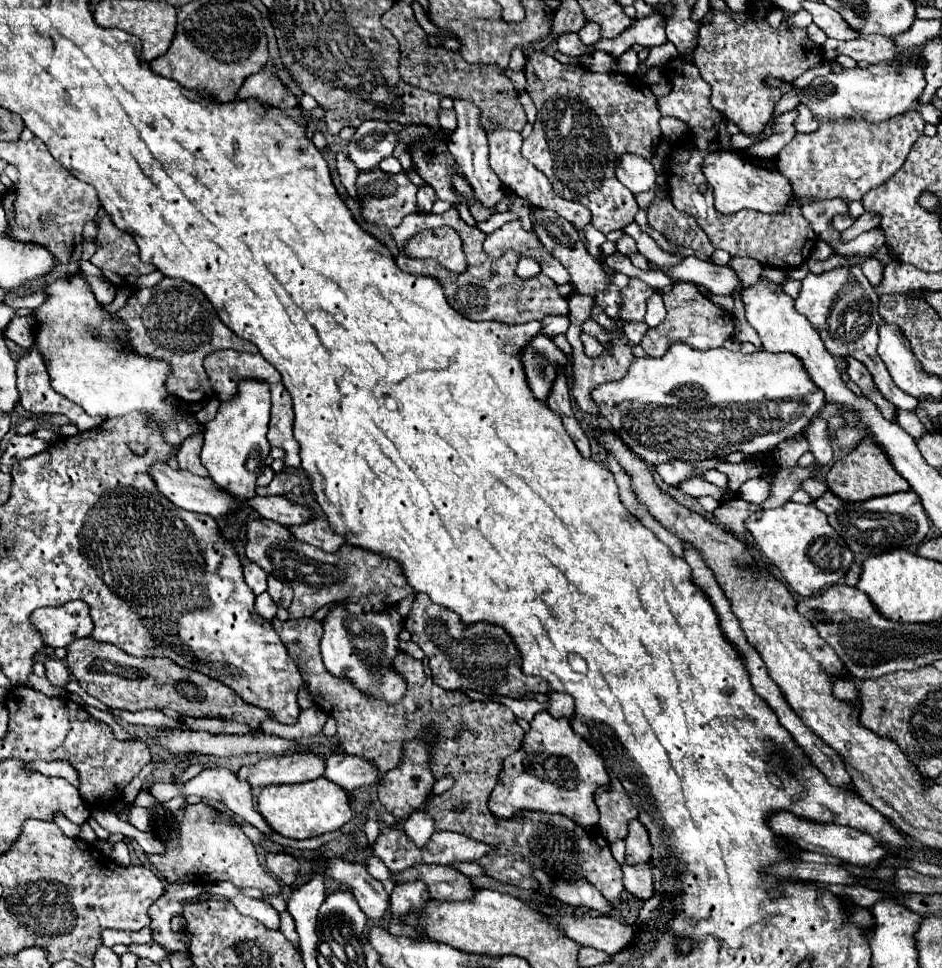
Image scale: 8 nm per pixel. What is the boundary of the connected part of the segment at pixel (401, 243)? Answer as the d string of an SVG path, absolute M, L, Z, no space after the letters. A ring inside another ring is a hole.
M447 210L443 214L425 214L425 212L415 212L403 218L403 222L391 230L399 254L397 254L397 266L405 272L413 272L413 274L427 274L427 276L435 276L441 286L445 288L445 296L447 302L465 318L469 320L499 320L499 322L507 322L507 324L521 324L521 322L529 322L529 320L543 320L545 316L557 314L557 316L567 316L569 314L569 302L567 298L559 296L555 282L549 280L543 272L531 276L531 278L519 278L515 274L515 266L517 266L517 252L505 252L505 256L501 256L499 260L491 260L489 256L485 256L483 250L483 240L485 234L479 232L477 228L465 224L459 216L457 210ZM441 226L451 226L463 240L463 250L467 256L467 270L461 274L455 272L447 272L447 268L443 268L437 260L417 260L405 254L405 244L407 240L411 240L419 230L427 230L427 228L441 228Z

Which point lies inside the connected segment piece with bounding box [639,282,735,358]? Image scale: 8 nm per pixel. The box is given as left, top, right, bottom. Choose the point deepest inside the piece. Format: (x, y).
(692, 318)

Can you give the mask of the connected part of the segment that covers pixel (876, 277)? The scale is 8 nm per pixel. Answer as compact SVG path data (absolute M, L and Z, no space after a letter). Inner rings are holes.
M873 258L865 260L863 266L861 266L861 270L871 280L873 286L877 286L881 282L881 278L883 278L883 264L879 260L873 260Z

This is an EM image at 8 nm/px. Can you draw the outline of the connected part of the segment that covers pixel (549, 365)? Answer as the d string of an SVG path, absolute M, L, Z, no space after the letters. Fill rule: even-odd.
M537 334L529 340L521 350L521 364L533 396L543 402L547 402L555 378L561 372L567 372L567 356L545 334Z

